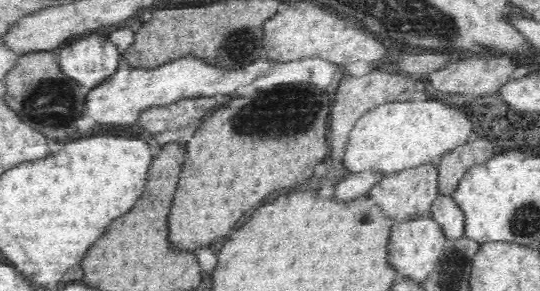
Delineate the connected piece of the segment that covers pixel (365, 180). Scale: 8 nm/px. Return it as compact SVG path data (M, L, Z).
M377 170L348 171L344 179L335 186L333 198L344 202L367 195L370 189L384 177L383 172Z

